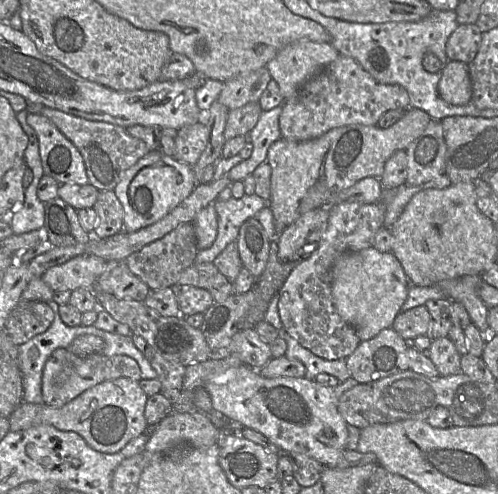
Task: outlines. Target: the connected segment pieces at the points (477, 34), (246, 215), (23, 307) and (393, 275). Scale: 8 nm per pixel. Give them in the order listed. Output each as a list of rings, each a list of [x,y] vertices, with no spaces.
[[[459,24],[448,38],[446,55],[450,61],[468,64],[479,49],[482,32],[476,24]]]
[[[245,194],[239,199],[233,197],[226,201],[217,199],[212,205],[217,212],[218,234],[210,248],[198,251],[195,264],[213,262],[228,244],[237,240],[243,223],[255,218],[258,212],[267,206],[267,201],[256,194]]]
[[[21,300],[7,318],[4,331],[19,346],[45,332],[53,320],[54,311],[47,303]]]
[[[373,246],[338,256],[331,269],[331,285],[338,314],[355,329],[361,341],[369,340],[383,329],[392,327],[411,286],[395,255],[392,252],[380,252]]]

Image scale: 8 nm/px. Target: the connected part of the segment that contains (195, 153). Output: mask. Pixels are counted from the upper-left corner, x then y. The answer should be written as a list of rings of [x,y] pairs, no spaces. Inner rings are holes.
[[[204,123],[180,128],[175,138],[174,158],[193,167],[205,151],[209,138],[210,130]]]

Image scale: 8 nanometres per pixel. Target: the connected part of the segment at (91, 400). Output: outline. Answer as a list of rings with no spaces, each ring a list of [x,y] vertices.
[[[117,378],[101,382],[59,408],[45,404],[20,403],[9,416],[10,432],[20,432],[39,425],[51,425],[61,431],[73,431],[96,451],[114,454],[141,434],[148,432],[144,416],[148,396],[138,382]]]

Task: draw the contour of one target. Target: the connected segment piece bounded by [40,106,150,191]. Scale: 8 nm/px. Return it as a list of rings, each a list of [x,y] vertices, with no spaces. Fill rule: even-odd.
[[[46,106],[40,114],[46,116],[77,147],[82,154],[89,183],[99,191],[114,190],[123,173],[150,152],[144,141],[131,136],[118,125],[87,120]]]

